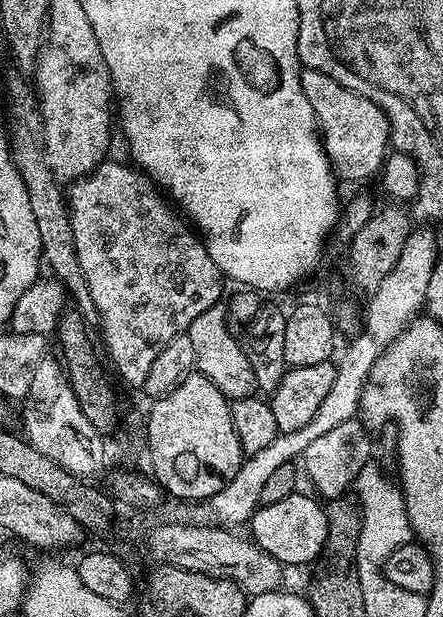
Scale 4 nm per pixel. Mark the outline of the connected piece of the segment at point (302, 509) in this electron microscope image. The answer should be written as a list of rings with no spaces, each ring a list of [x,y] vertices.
[[[294,493],[290,497],[282,497],[282,501],[266,503],[256,508],[250,520],[250,538],[262,550],[270,553],[281,565],[288,563],[296,567],[299,563],[315,564],[320,558],[328,526],[326,525],[326,507],[319,498],[311,499],[308,495]]]

